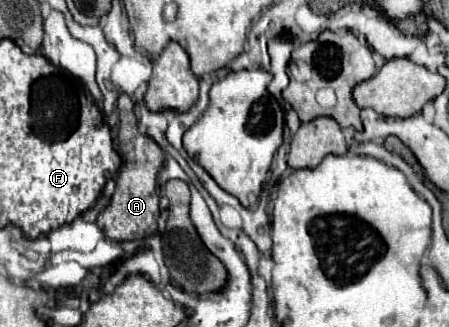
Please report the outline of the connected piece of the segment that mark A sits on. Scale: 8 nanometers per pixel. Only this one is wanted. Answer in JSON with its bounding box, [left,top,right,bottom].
[97,93,163,241]

